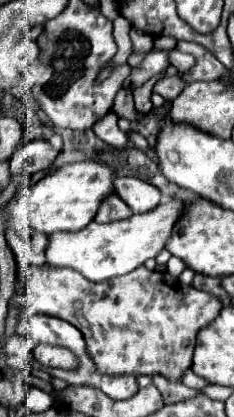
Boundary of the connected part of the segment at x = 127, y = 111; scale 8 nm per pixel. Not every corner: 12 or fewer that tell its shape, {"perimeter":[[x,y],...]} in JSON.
{"perimeter":[[121,89],[112,110],[129,121],[142,116],[134,108],[132,91]]}

